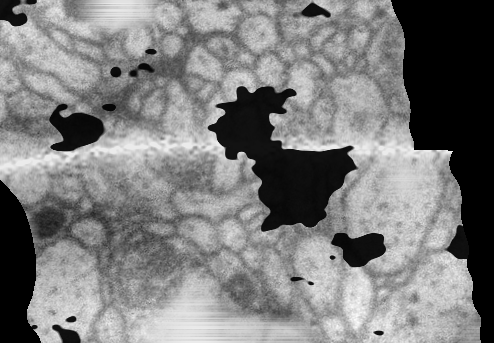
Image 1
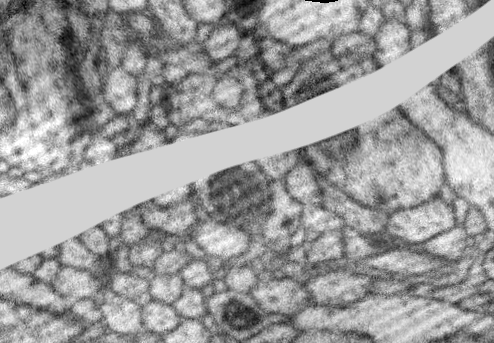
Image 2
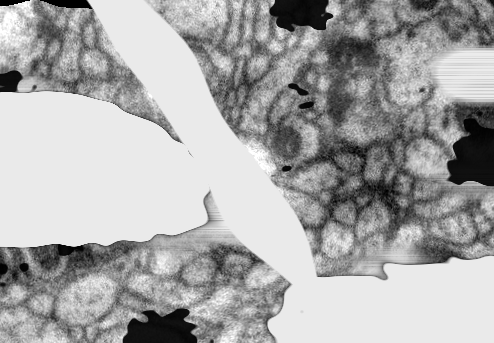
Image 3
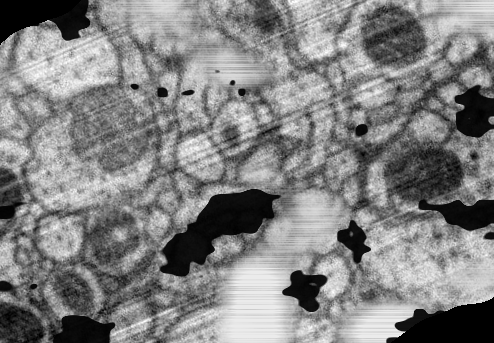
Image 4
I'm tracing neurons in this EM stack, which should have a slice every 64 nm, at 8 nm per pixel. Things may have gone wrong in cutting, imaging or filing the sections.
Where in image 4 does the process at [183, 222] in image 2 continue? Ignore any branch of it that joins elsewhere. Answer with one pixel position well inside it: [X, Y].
[266, 160]

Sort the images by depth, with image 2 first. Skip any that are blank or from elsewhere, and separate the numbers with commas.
2, 1, 3, 4

